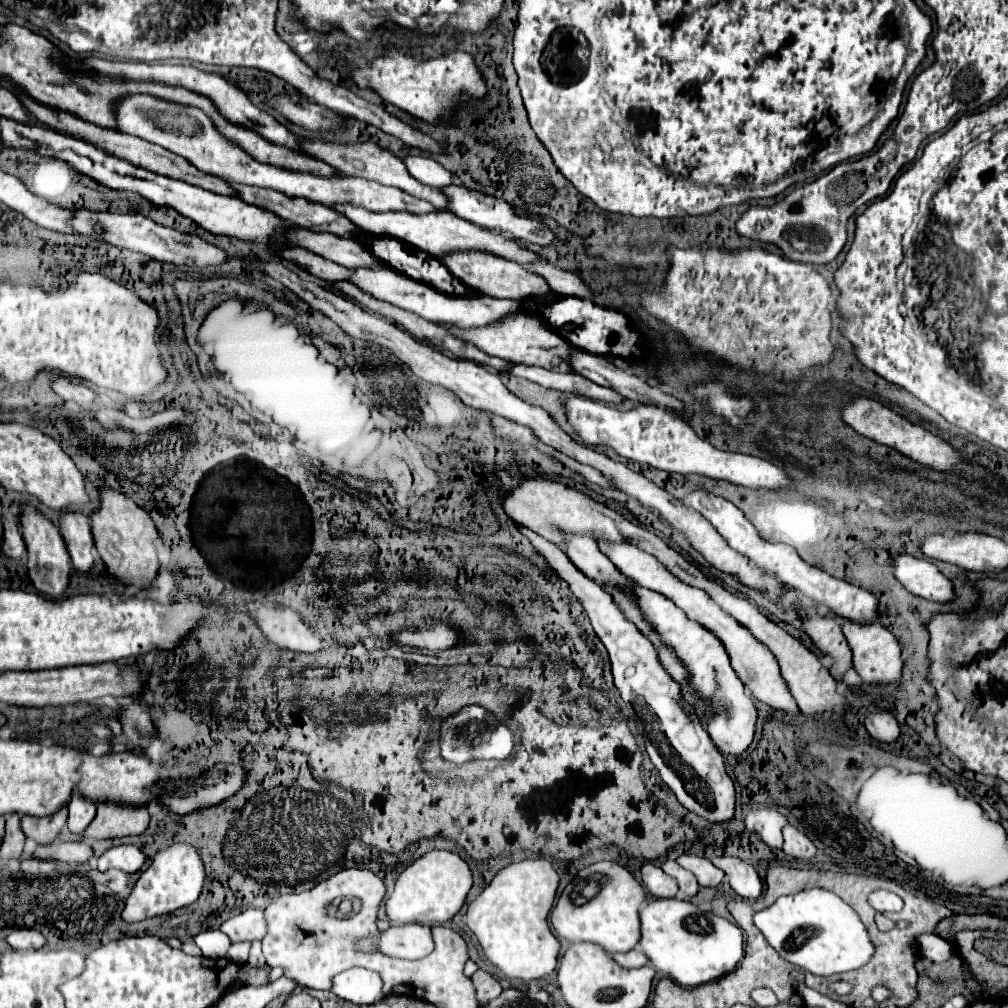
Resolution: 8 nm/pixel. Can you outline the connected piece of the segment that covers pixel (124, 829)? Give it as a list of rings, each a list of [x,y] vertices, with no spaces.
[[[99,802],[97,816],[83,832],[89,840],[121,838],[131,834],[141,834],[149,824],[147,806],[127,806],[115,802]]]

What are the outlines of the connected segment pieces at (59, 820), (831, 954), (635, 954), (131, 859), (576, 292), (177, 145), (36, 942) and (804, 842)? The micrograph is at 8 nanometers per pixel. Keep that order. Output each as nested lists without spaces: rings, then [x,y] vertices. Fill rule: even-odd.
[[[67,806],[59,808],[55,814],[51,816],[21,816],[21,828],[23,832],[33,838],[37,844],[49,844],[51,840],[55,840],[61,832],[61,828],[67,822]]]
[[[809,888],[777,898],[775,904],[755,914],[755,926],[787,962],[817,976],[857,970],[867,964],[873,954],[873,944],[857,912],[837,894],[823,888]],[[809,920],[815,920],[817,924],[811,924]]]
[[[633,948],[633,950],[625,952],[625,954],[613,954],[613,960],[615,960],[621,968],[627,968],[627,970],[631,970],[631,968],[641,968],[641,966],[645,966],[645,964],[649,962],[647,956],[645,956],[641,950],[637,950],[637,948]]]
[[[113,846],[99,856],[99,870],[119,868],[127,874],[137,872],[145,862],[143,852],[137,846]]]
[[[531,262],[531,264],[523,264],[523,268],[543,276],[547,280],[549,288],[559,296],[575,296],[575,298],[591,296],[589,288],[581,282],[581,278],[577,274],[561,270],[559,266],[553,266],[549,262]]]
[[[139,94],[139,96],[127,96],[127,100],[119,102],[119,108],[115,108],[115,120],[119,120],[119,132],[127,132],[133,136],[139,136],[147,142],[155,142],[157,146],[163,146],[185,160],[189,160],[195,168],[203,172],[211,172],[217,176],[225,176],[227,180],[239,182],[239,184],[253,184],[261,188],[279,190],[287,196],[301,196],[311,202],[319,202],[325,206],[337,204],[337,202],[351,202],[357,206],[363,206],[367,210],[375,212],[387,212],[387,210],[409,210],[415,214],[425,214],[435,210],[429,202],[419,200],[415,196],[409,196],[407,192],[383,184],[375,184],[373,180],[363,180],[359,176],[347,176],[347,174],[333,174],[333,176],[319,176],[311,172],[299,172],[299,170],[287,170],[273,164],[263,164],[249,156],[243,148],[237,148],[237,144],[229,138],[225,138],[217,128],[215,122],[195,106],[175,104],[167,100],[159,100],[159,96],[151,94]]]
[[[13,930],[5,942],[15,950],[39,950],[45,944],[45,938],[37,930]]]
[[[787,824],[783,828],[783,836],[785,836],[783,852],[787,856],[799,858],[799,860],[809,860],[815,856],[815,844],[801,830],[797,830],[793,824]]]

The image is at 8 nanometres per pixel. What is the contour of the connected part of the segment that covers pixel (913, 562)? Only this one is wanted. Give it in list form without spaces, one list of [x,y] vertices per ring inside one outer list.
[[[897,554],[889,558],[895,580],[911,594],[933,600],[949,602],[953,598],[953,584],[925,558]]]

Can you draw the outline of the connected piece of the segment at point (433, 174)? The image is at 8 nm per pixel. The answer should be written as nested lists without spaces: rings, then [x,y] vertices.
[[[405,156],[403,164],[407,166],[409,174],[419,180],[421,184],[441,188],[451,184],[451,172],[445,170],[439,162],[433,158],[423,158],[423,156]]]

